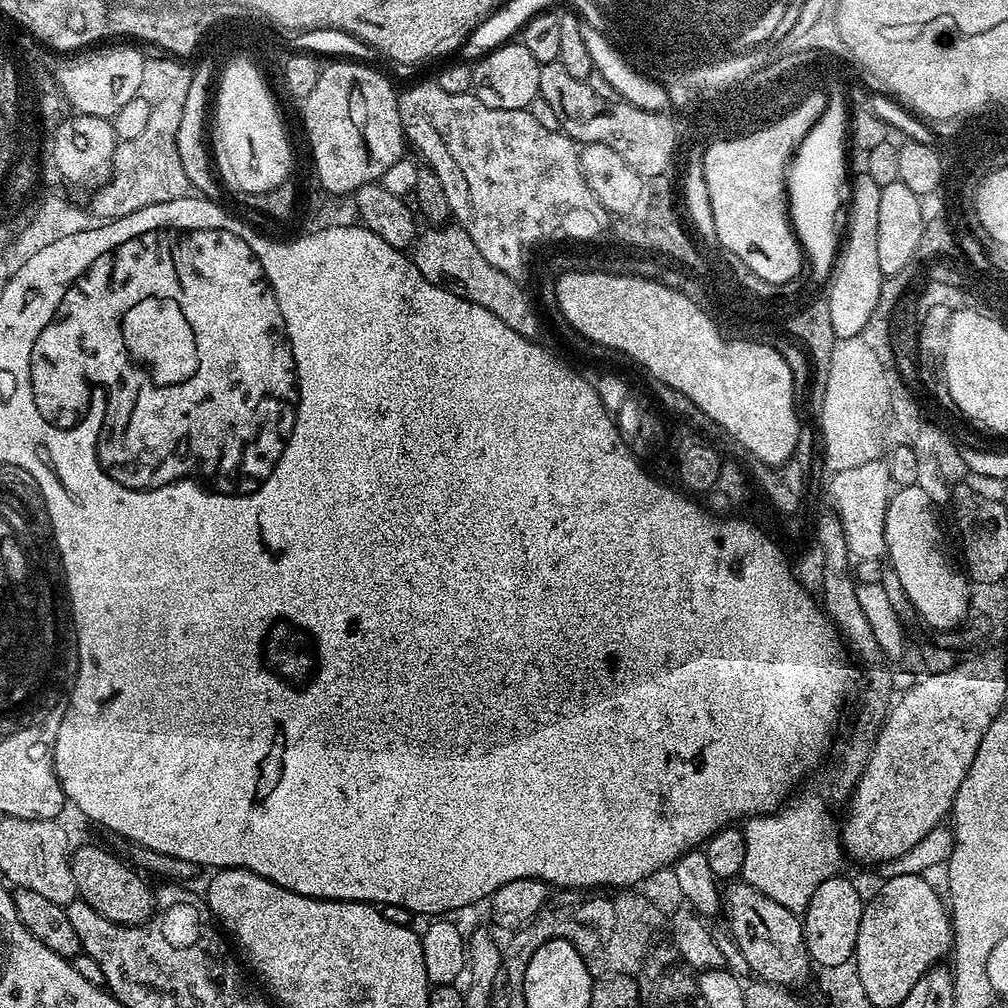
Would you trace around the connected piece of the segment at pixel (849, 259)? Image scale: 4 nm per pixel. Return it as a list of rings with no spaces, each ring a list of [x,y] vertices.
[[[860,174],[850,184],[850,199],[846,204],[848,229],[843,229],[842,243],[828,275],[826,299],[830,306],[831,325],[837,340],[859,336],[880,300],[880,291],[885,282],[882,270],[878,270],[878,209],[882,194],[878,182],[867,174]]]

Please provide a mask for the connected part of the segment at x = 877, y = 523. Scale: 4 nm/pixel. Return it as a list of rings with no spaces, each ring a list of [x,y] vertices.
[[[879,458],[831,475],[830,494],[834,498],[835,511],[840,517],[849,555],[859,560],[879,561],[887,555],[885,546],[886,510],[891,500],[892,483],[889,466]]]

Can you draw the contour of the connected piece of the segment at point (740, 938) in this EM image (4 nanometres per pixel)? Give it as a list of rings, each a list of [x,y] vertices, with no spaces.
[[[732,882],[727,888],[722,896],[722,912],[725,917],[728,915],[732,940],[740,947],[740,956],[748,963],[749,970],[756,975],[753,977],[777,986],[802,983],[808,976],[810,961],[801,917],[759,893],[752,885]]]

